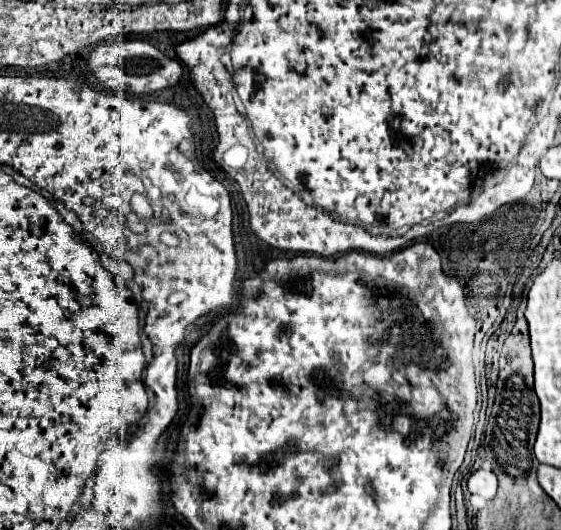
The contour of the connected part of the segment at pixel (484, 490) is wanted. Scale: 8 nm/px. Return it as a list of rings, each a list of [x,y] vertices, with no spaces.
[[[479,469],[469,477],[467,487],[469,487],[471,493],[477,493],[477,495],[481,495],[485,499],[493,499],[495,493],[497,493],[497,477],[495,477],[493,471]]]

